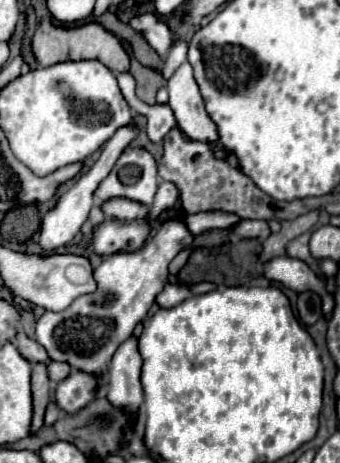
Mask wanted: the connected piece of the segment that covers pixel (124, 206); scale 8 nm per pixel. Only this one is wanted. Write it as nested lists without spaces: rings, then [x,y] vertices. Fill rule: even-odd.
[[[113,198],[113,200],[107,200],[103,206],[103,212],[109,214],[111,218],[117,218],[117,220],[137,220],[137,218],[145,218],[145,214],[149,214],[147,206],[139,204],[139,202],[133,202],[133,200],[125,200],[125,198]]]

